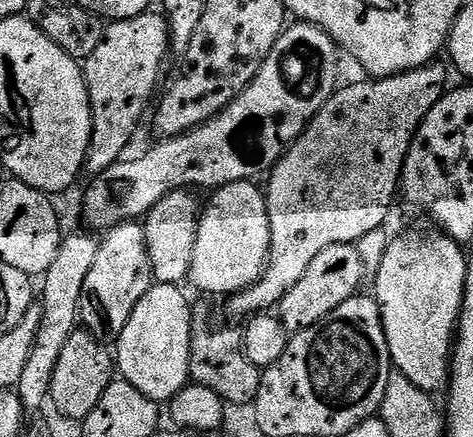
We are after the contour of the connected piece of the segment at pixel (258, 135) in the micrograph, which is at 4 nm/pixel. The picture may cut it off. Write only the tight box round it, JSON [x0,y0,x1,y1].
[83,23,340,230]

